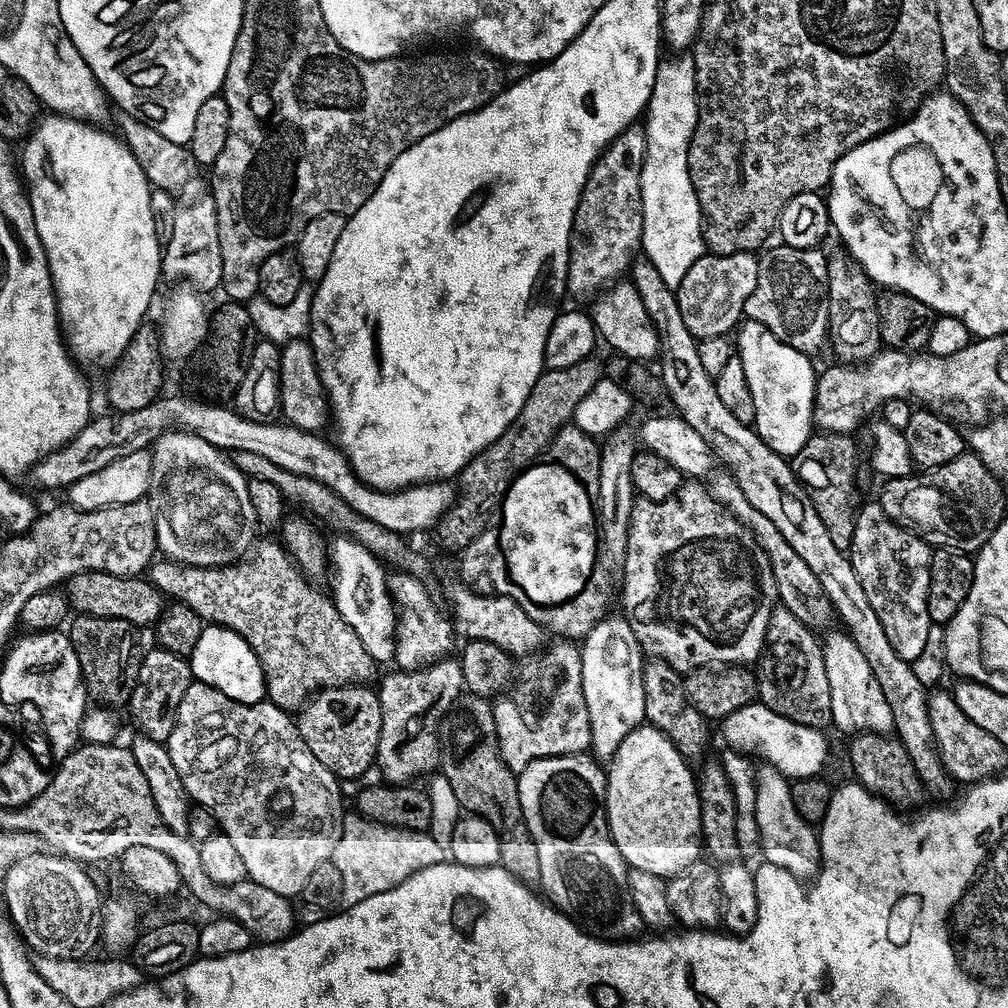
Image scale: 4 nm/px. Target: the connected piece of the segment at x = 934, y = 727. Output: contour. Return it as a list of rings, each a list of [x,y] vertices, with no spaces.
[[[933,691],[928,698],[928,718],[932,741],[936,744],[936,752],[940,755],[940,761],[948,775],[953,781],[965,780],[965,785],[971,786],[989,774],[999,773],[1005,767],[1006,749],[1002,742],[998,742],[994,734],[986,734],[982,726],[970,722],[970,718],[966,718],[966,714],[958,710],[958,702],[952,700],[951,691],[935,692]]]

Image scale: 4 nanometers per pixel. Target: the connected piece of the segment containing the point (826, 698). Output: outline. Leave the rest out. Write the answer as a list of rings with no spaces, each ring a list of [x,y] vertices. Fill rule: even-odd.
[[[783,606],[773,608],[768,618],[768,629],[764,631],[764,650],[759,660],[755,661],[754,673],[756,678],[755,695],[761,704],[777,711],[780,715],[793,722],[802,723],[817,729],[823,729],[831,721],[830,714],[830,682],[826,679],[826,662],[824,650],[819,639],[812,637],[813,629],[804,625]]]

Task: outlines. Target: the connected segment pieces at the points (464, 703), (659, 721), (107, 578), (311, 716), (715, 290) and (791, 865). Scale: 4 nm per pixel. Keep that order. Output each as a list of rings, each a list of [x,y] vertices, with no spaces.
[[[462,694],[452,705],[447,716],[444,717],[442,721],[442,769],[444,768],[444,780],[448,783],[449,790],[456,795],[457,802],[464,807],[463,811],[465,813],[480,816],[486,822],[490,822],[490,826],[494,826],[500,843],[500,867],[510,870],[510,874],[514,874],[514,878],[518,878],[523,884],[536,886],[540,882],[538,846],[534,846],[534,838],[524,821],[522,802],[518,798],[518,786],[516,785],[517,773],[508,769],[500,753],[500,739],[494,726],[492,706],[493,701],[487,696]]]
[[[647,657],[643,666],[643,693],[645,695],[645,721],[665,733],[673,746],[690,761],[699,761],[706,753],[708,728],[706,719],[694,707],[687,705],[683,691],[683,677],[664,659]]]
[[[87,571],[80,572],[71,577],[66,585],[68,585],[68,588],[66,587],[66,595],[71,607],[75,609],[77,613],[85,616],[118,618],[119,620],[125,620],[126,622],[135,624],[137,628],[144,630],[147,629],[147,624],[149,624],[149,626],[155,625],[157,620],[159,620],[166,611],[166,597],[164,593],[159,592],[159,590],[152,585],[151,580],[141,578],[140,576],[115,576],[110,573]]]
[[[337,684],[334,688],[321,688],[299,709],[298,727],[304,744],[341,781],[360,776],[368,767],[376,764],[378,738],[382,734],[382,706],[375,687],[364,684]]]
[[[708,252],[700,256],[694,265],[696,272],[686,272],[692,280],[700,280],[700,272],[708,272],[708,280],[700,280],[700,300],[708,296],[708,300],[716,300],[716,304],[708,304],[708,308],[712,308],[712,312],[708,312],[708,320],[712,320],[712,324],[686,324],[686,327],[697,340],[729,335],[741,323],[746,299],[757,286],[759,259],[751,252],[728,255]]]
[[[761,763],[754,772],[756,797],[754,798],[754,818],[758,826],[760,843],[758,852],[765,856],[774,868],[786,870],[797,880],[808,882],[820,871],[820,837],[817,829],[794,806],[790,794],[790,780],[774,766]]]

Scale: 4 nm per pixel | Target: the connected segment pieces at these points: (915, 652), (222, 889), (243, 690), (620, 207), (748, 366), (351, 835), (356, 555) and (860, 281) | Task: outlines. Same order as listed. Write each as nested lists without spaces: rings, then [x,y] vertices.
[[[875,503],[868,504],[864,509],[856,512],[856,525],[854,526],[854,538],[848,547],[847,555],[852,561],[854,574],[862,584],[873,607],[875,620],[882,624],[882,630],[886,632],[886,638],[890,640],[890,646],[898,654],[898,658],[911,662],[922,654],[926,648],[927,630],[933,625],[928,617],[928,591],[930,590],[930,566],[932,565],[933,549],[920,536],[907,532],[902,526],[898,526]]]
[[[175,831],[164,836],[164,844],[160,844],[160,850],[170,854],[174,866],[178,866],[181,881],[186,885],[186,888],[188,884],[189,890],[196,895],[198,903],[213,908],[211,910],[213,913],[241,920],[252,931],[253,937],[259,938],[261,941],[279,942],[284,937],[293,935],[294,929],[297,927],[296,912],[292,909],[293,901],[289,897],[274,894],[274,890],[266,890],[266,886],[256,884],[247,878],[237,884],[216,883],[206,870],[206,866],[202,866],[200,848],[187,835],[185,836],[180,836]]]
[[[212,622],[201,630],[201,637],[190,653],[193,677],[201,684],[209,684],[222,694],[243,704],[258,704],[265,699],[264,668],[247,640],[232,628]]]
[[[633,126],[622,130],[622,134],[618,134],[614,142],[607,144],[602,155],[594,162],[586,178],[586,186],[580,195],[572,223],[572,233],[568,239],[568,287],[566,292],[569,297],[573,296],[576,300],[588,302],[599,296],[605,288],[617,283],[623,277],[620,276],[623,272],[625,275],[631,269],[633,261],[641,251],[642,190],[640,179],[645,154],[644,129],[640,126]]]
[[[745,319],[734,332],[734,352],[740,357],[742,370],[746,370],[746,382],[750,382],[750,394],[754,394],[754,425],[762,442],[772,451],[785,458],[794,458],[802,446],[806,446],[808,439],[814,434],[812,419],[813,404],[815,402],[815,386],[817,369],[812,369],[809,353],[794,350],[786,342],[774,338],[762,322]]]
[[[357,812],[347,813],[331,858],[342,875],[342,898],[339,905],[343,909],[357,905],[373,894],[393,889],[410,874],[426,866],[443,863],[448,856],[447,849],[442,840],[439,841],[430,833],[428,830],[414,831],[386,826]]]
[[[340,534],[330,540],[330,560],[336,563],[336,608],[346,622],[362,638],[373,660],[391,661],[396,650],[396,618],[392,593],[388,591],[389,573],[384,572],[382,560],[367,549],[362,542],[349,534]]]
[[[834,244],[827,251],[828,342],[839,363],[859,364],[872,359],[881,351],[875,291],[872,282],[843,247]]]

